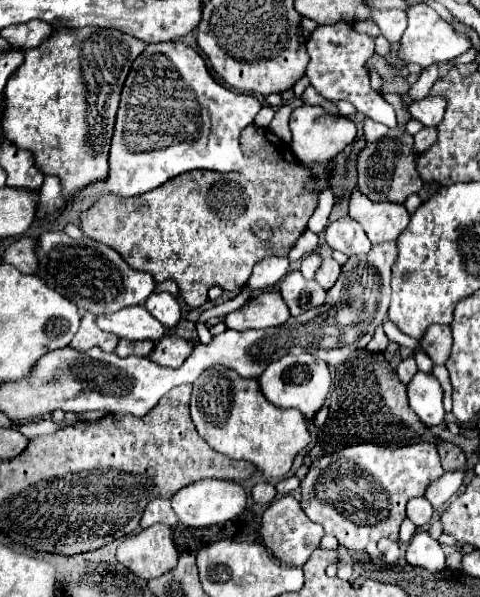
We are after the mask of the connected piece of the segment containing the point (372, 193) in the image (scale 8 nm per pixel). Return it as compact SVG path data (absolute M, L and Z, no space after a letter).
M388 93L386 101L396 107L398 125L390 129L382 139L366 145L358 153L358 189L372 201L404 203L406 197L412 193L418 193L424 187L424 183L416 169L418 153L414 151L414 135L406 133L406 123L410 121L410 113L404 107L404 101L398 93Z

